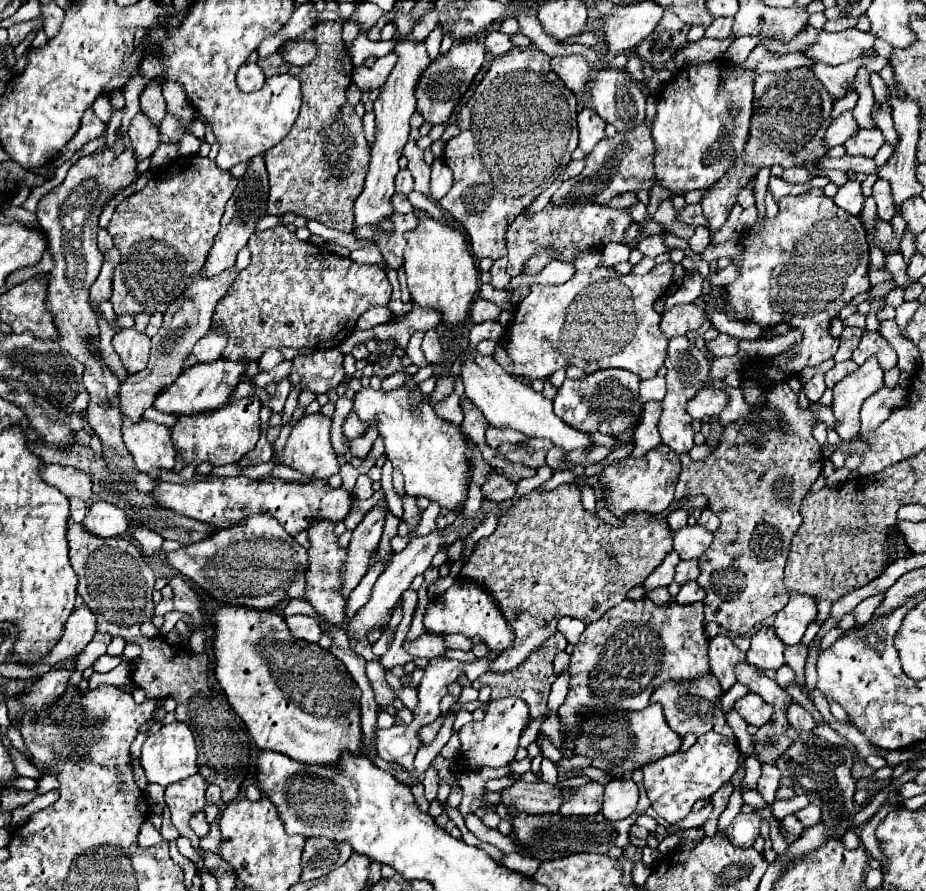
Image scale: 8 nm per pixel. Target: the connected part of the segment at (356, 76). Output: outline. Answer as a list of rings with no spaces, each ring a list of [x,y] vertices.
[[[391,52],[383,58],[377,58],[377,62],[371,68],[359,66],[353,72],[353,82],[361,88],[361,90],[373,90],[373,88],[381,88],[389,76],[389,72],[393,70],[393,64],[397,62],[397,54]]]

